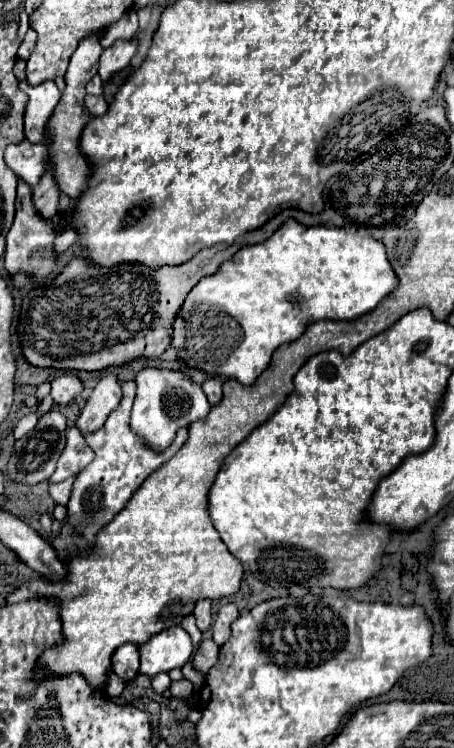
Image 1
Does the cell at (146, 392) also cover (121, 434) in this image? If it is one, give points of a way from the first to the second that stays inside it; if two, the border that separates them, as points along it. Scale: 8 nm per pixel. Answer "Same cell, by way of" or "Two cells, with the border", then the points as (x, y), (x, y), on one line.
Two cells, with the border (134, 380), (137, 383), (137, 393), (131, 412), (130, 427), (151, 452), (163, 453), (173, 443), (177, 432), (181, 428), (188, 428)

